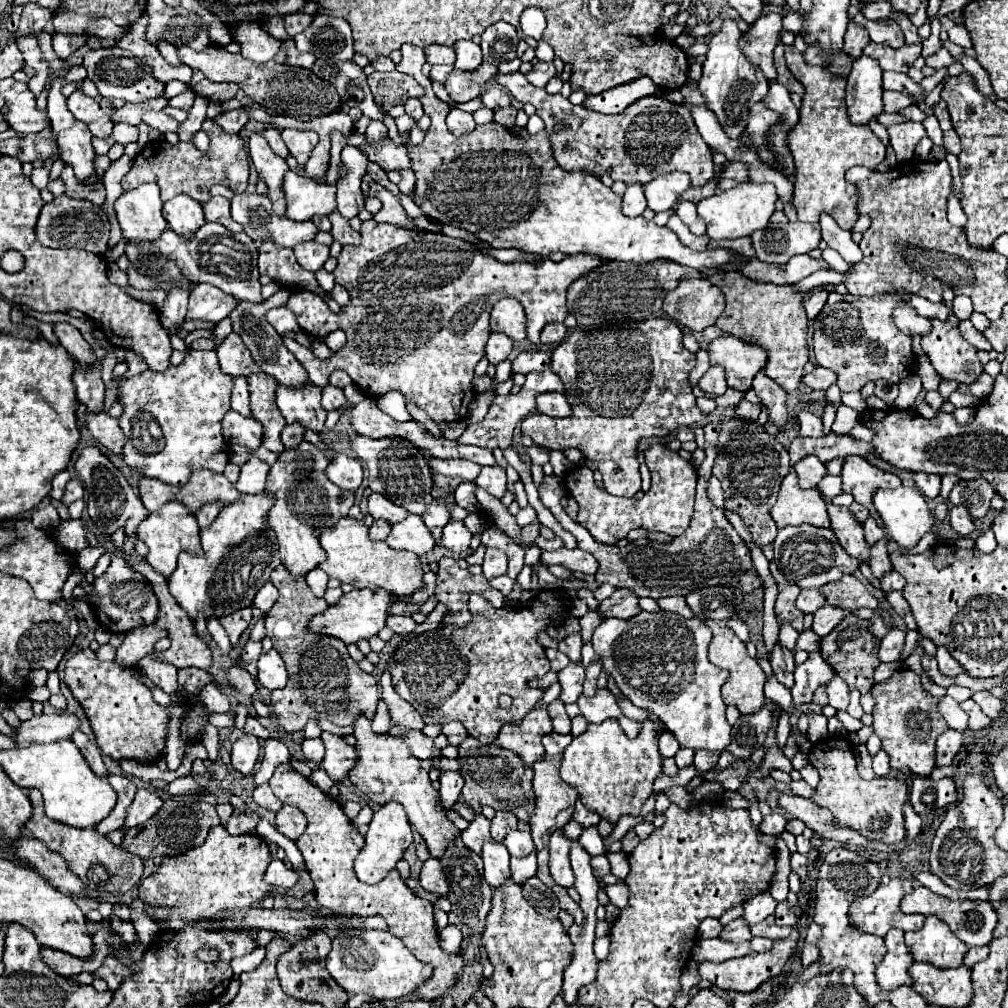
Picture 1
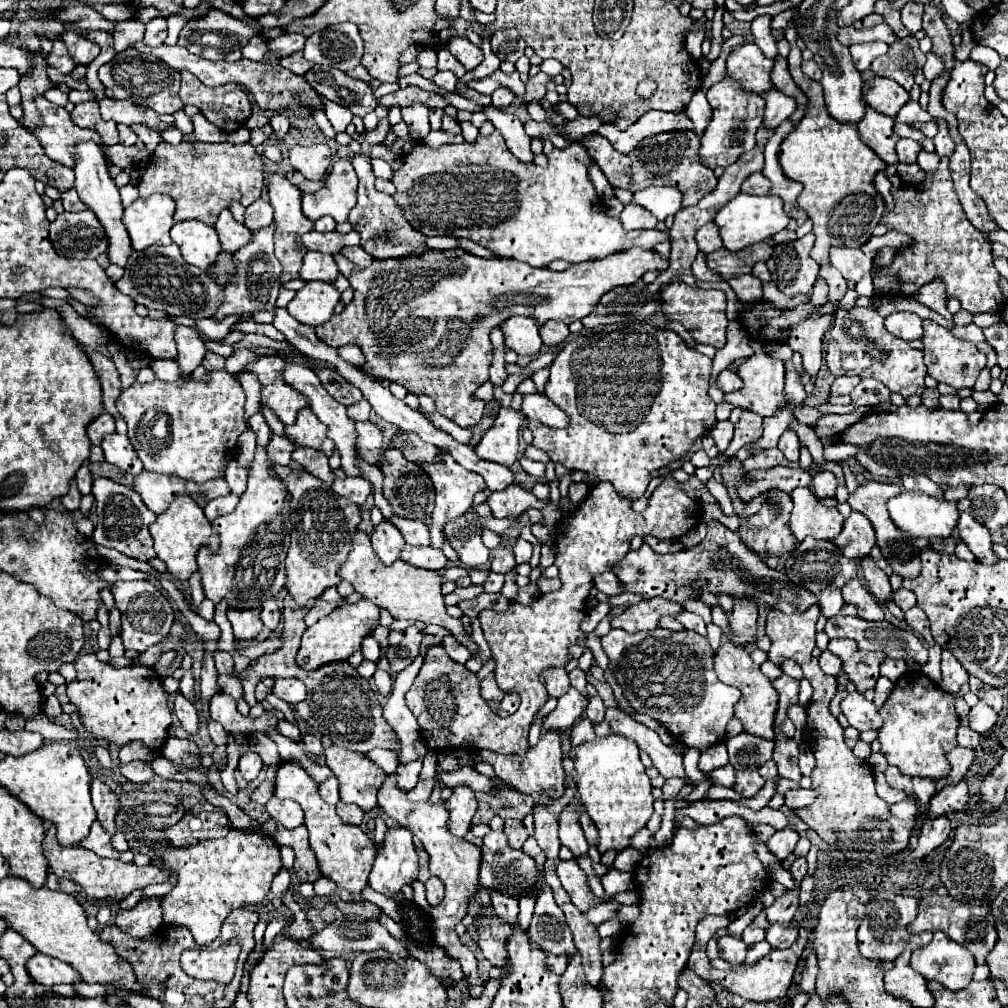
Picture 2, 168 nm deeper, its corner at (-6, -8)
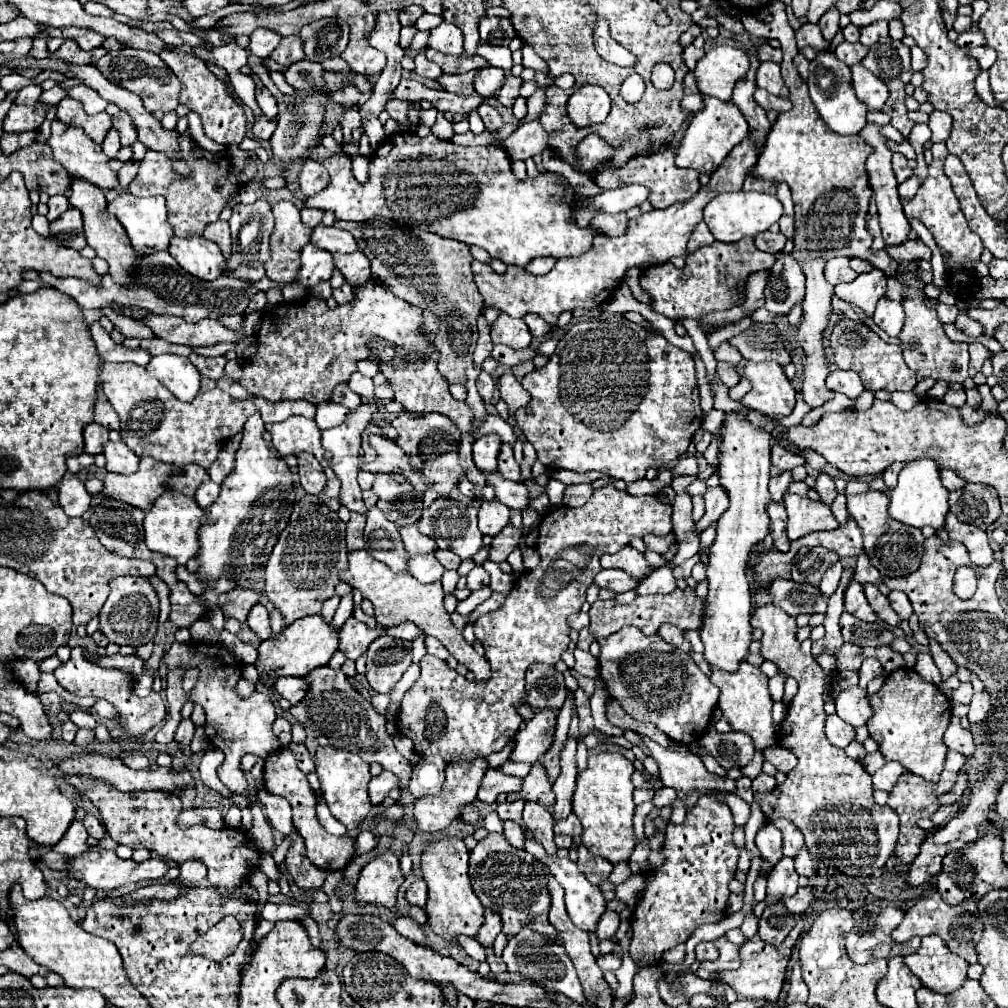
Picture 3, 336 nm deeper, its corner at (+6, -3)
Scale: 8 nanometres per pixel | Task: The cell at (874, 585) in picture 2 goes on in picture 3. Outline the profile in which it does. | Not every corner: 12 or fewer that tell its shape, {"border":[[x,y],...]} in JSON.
{"border":[[864,584],[870,606],[888,626],[900,626],[902,618],[874,584]]}

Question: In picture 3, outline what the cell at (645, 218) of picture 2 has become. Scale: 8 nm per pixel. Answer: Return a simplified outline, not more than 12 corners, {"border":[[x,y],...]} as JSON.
{"border":[[598,214],[590,226],[606,236],[626,232],[626,214]]}

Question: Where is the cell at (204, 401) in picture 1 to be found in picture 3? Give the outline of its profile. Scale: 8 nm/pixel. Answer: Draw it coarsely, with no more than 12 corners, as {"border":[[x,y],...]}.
{"border":[[134,362],[100,384],[136,456],[208,468],[256,411],[314,418],[304,400],[180,402]]}

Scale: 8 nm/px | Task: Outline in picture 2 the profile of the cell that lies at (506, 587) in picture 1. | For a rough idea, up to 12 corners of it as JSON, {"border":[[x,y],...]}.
{"border":[[490,573],[484,583],[486,593],[498,593],[504,587],[504,575]]}

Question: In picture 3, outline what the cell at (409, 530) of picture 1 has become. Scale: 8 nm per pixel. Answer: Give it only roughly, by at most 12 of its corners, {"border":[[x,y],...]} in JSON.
{"border":[[434,554],[412,556],[408,570],[420,582],[436,582],[446,568]]}

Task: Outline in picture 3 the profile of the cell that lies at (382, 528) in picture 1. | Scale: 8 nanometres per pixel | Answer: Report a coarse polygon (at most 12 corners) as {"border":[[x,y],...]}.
{"border":[[376,506],[364,528],[366,552],[408,572],[400,532]]}

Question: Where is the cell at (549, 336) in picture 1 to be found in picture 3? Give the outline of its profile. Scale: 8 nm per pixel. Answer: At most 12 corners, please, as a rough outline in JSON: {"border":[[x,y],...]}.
{"border":[[526,314],[524,322],[534,338],[550,332],[548,322],[538,314]]}

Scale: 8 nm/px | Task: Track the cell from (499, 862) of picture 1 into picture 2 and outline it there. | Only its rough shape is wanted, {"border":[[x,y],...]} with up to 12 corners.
{"border":[[492,891],[492,905],[498,917],[514,923],[518,899]]}

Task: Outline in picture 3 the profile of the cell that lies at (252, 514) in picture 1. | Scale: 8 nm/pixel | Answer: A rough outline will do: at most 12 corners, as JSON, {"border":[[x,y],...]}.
{"border":[[260,414],[200,528],[200,576],[264,590],[296,502]]}

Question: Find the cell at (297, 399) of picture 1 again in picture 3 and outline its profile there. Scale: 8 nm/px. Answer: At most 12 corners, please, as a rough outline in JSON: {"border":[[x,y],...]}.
{"border":[[290,416],[266,424],[282,456],[308,452],[326,464],[332,456],[320,444],[314,420]]}

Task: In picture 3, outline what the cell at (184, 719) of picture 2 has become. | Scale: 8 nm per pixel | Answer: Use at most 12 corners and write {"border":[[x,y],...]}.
{"border":[[192,720],[178,724],[174,740],[188,746],[194,738]]}

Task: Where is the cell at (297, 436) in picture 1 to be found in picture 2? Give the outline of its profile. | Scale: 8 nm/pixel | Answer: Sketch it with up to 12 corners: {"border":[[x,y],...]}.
{"border":[[296,447],[292,461],[328,485],[334,473],[328,457],[310,447]]}

